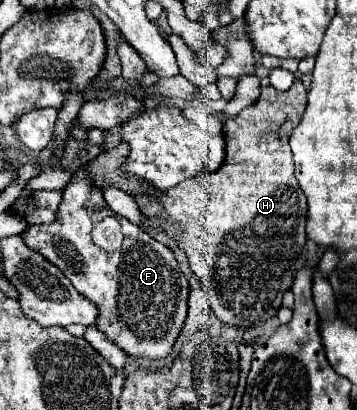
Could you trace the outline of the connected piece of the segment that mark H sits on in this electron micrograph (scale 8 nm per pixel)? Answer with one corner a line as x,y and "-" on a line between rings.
294,81
294,85
284,93
276,91
272,85
262,87
258,103
254,103
254,107
248,107
234,119
224,119
222,113
218,113
220,121
224,123
226,139
226,157
222,167
210,173
208,179
200,179
196,175
164,191
158,201
166,207
166,217
150,217
154,221
160,221
166,235
170,235
172,239
174,223
184,229
184,239
178,241
178,245
188,255
194,275
204,283
204,291
208,293
208,301
214,313
226,323
250,325
276,317
276,311
282,305
282,295
292,285
294,265
308,241
308,205
294,177
294,161
288,137
290,131
300,123
304,109
306,89
302,81

